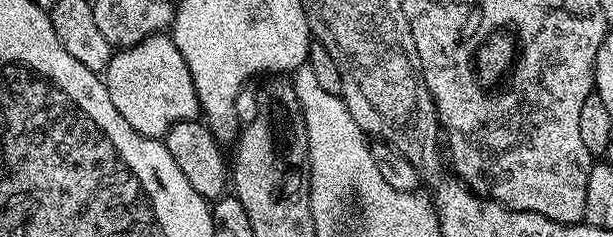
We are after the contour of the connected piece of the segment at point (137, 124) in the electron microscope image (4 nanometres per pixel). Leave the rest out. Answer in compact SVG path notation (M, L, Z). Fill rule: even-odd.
M155 32L135 46L124 46L111 53L104 81L112 104L116 104L116 112L146 138L161 139L172 124L199 117L198 97L188 64L169 33Z

